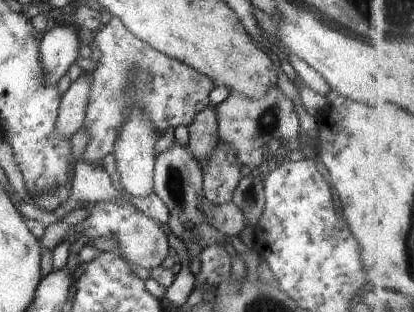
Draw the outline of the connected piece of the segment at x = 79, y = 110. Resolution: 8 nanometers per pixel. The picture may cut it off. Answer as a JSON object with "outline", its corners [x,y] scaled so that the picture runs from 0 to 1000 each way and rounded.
{"outline":[[[200,234],[150,304],[143,372],[133,397],[133,429],[143,442],[171,442],[191,410],[203,404],[217,288],[220,247]]]}

